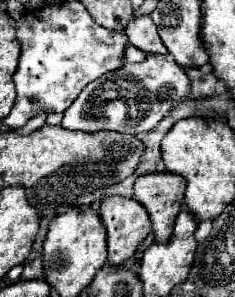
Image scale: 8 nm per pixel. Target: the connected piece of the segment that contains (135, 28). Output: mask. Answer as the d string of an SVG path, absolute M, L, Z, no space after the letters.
M134 19L128 23L126 27L126 35L128 35L128 41L142 49L144 53L160 53L160 55L166 55L166 47L156 31L156 25L152 23L152 19Z

